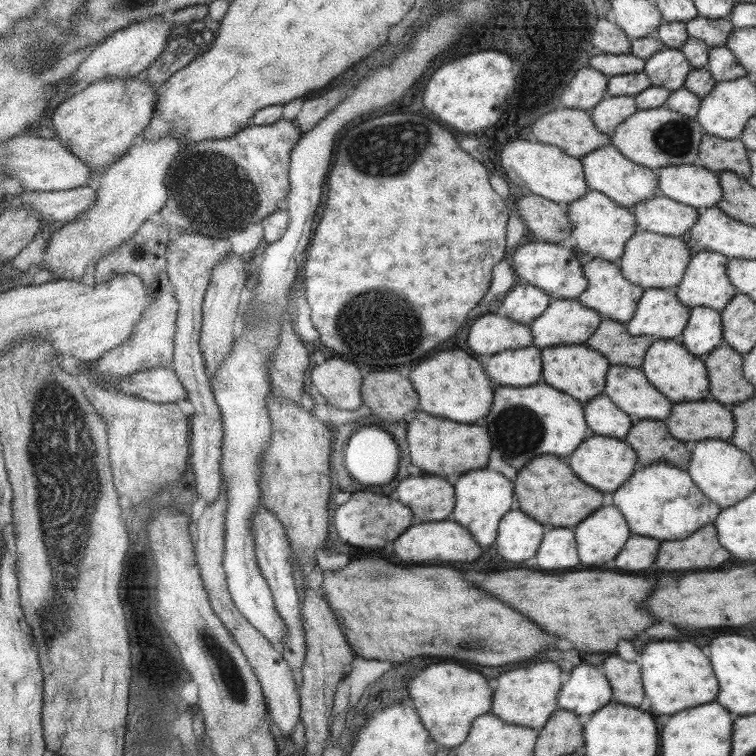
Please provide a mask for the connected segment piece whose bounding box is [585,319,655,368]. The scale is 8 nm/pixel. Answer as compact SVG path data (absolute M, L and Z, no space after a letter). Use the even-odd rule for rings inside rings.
M602 319L585 344L602 354L610 365L639 368L645 351L654 340L647 335L631 336L627 333L625 323Z

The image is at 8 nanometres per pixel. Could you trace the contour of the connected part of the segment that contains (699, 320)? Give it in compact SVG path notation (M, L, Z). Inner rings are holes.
M694 306L678 341L696 357L708 355L722 343L720 312L707 306Z

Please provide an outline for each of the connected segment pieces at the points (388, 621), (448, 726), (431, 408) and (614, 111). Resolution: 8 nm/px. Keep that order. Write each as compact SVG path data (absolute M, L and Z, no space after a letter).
M365 556L351 560L339 572L323 572L321 588L335 616L341 620L349 646L361 658L405 662L417 654L427 654L473 660L481 666L503 666L517 660L529 660L555 642L551 634L539 630L523 614L475 588L471 582L461 578L459 570L447 566L401 566Z
M429 664L419 676L409 682L409 696L413 706L429 730L429 736L441 746L457 746L465 740L473 718L489 712L491 708L491 688L487 680L473 670L457 664Z
M445 350L429 360L419 362L409 380L419 394L419 408L431 416L449 418L455 422L475 422L489 412L493 388L487 384L481 364L463 350Z
M605 96L593 109L589 110L591 120L600 134L611 137L615 127L637 110L631 96Z

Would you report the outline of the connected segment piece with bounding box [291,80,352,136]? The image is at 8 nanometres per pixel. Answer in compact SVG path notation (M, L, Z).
M343 82L331 90L327 90L325 94L317 96L317 98L311 98L311 100L303 101L301 111L293 118L293 123L300 129L300 135L306 134L311 127L317 125L323 117L333 108L340 104L352 91L352 84Z

